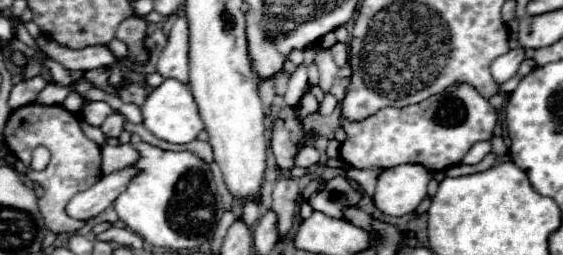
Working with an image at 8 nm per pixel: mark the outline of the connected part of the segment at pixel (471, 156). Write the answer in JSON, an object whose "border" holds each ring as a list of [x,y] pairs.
{"border":[[[488,141],[476,143],[476,145],[466,153],[466,157],[462,159],[462,163],[466,163],[466,165],[476,165],[476,163],[480,163],[488,153],[490,153],[490,143],[488,143]]]}

